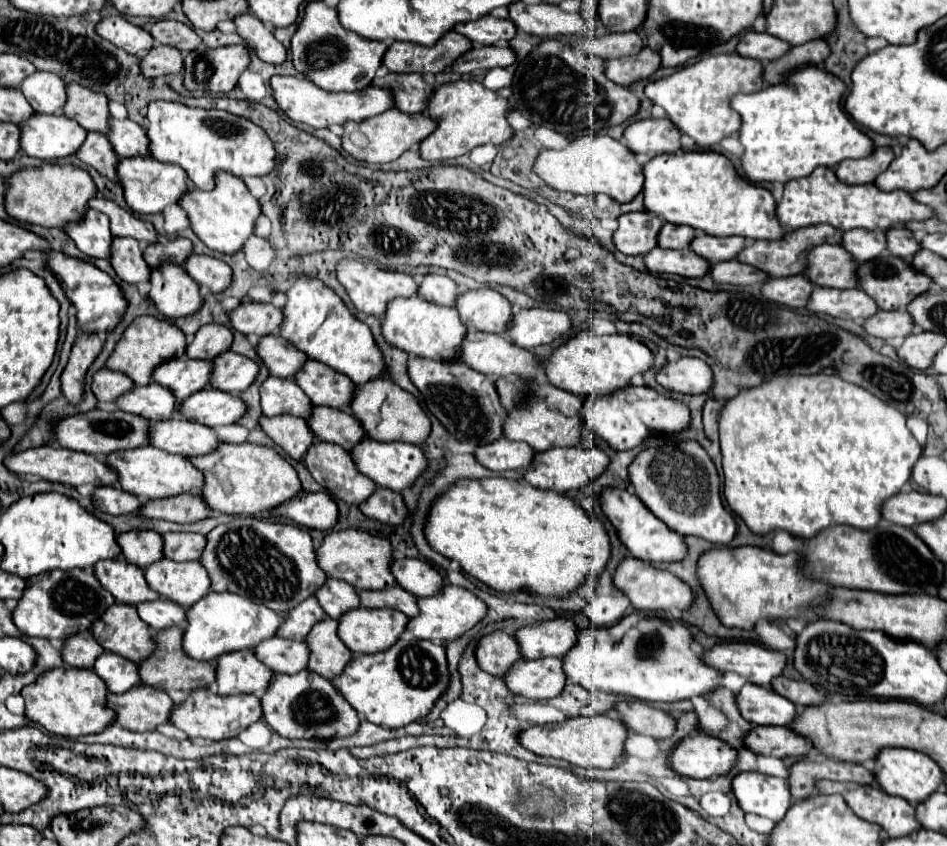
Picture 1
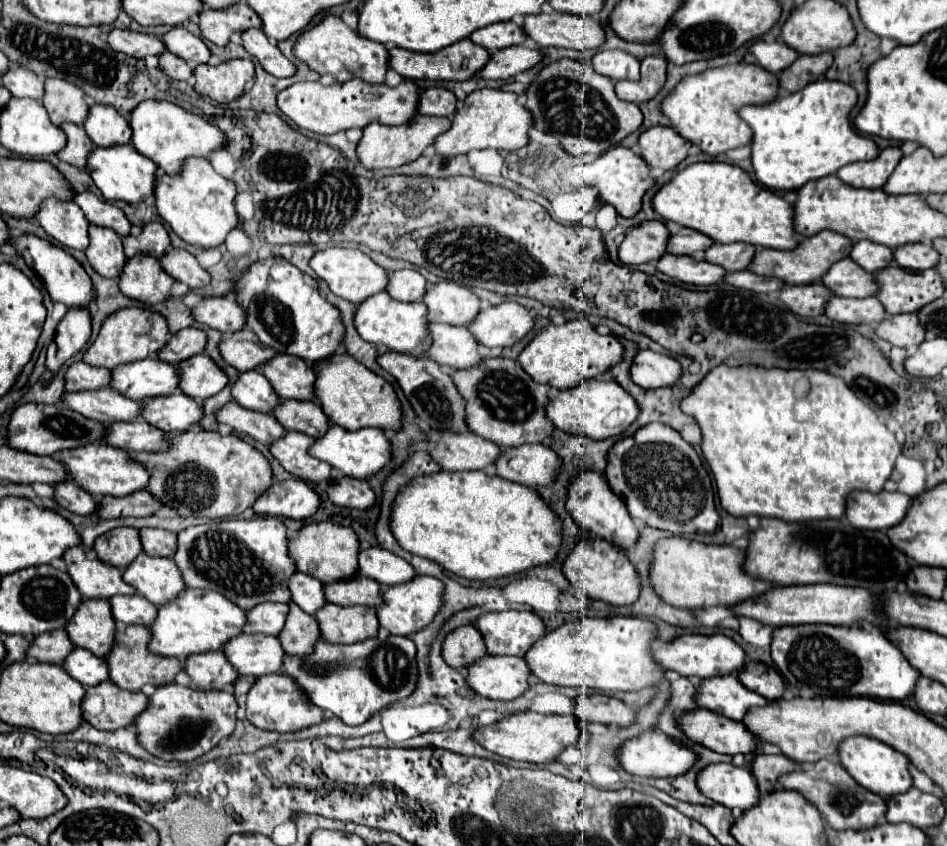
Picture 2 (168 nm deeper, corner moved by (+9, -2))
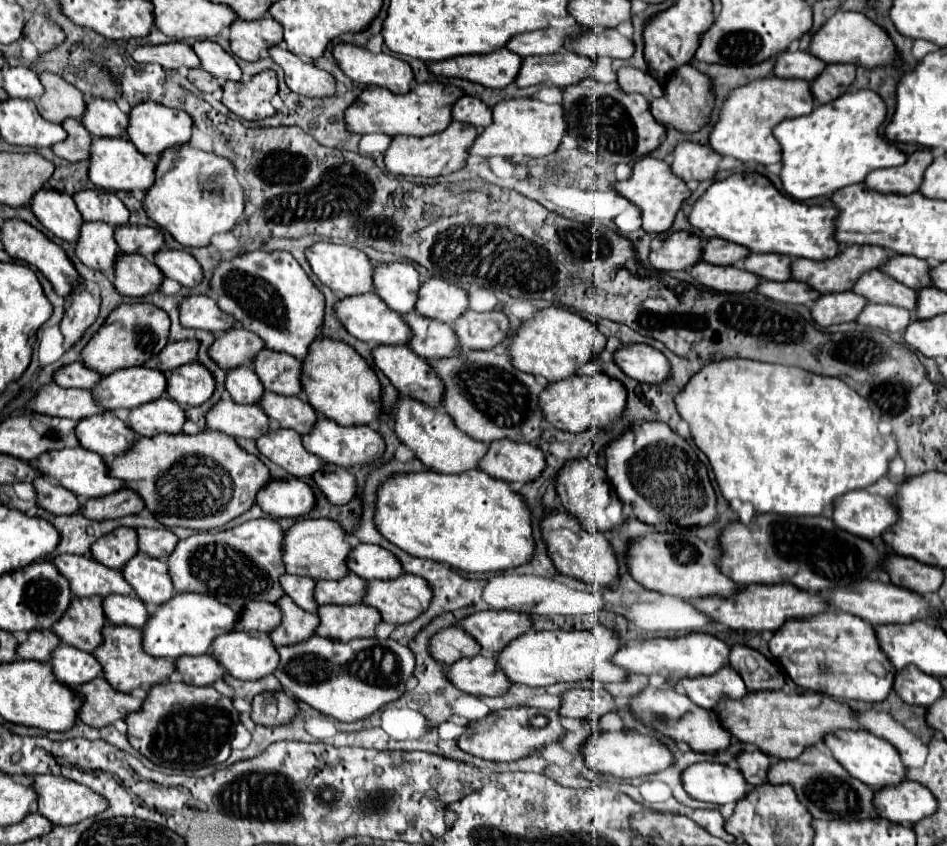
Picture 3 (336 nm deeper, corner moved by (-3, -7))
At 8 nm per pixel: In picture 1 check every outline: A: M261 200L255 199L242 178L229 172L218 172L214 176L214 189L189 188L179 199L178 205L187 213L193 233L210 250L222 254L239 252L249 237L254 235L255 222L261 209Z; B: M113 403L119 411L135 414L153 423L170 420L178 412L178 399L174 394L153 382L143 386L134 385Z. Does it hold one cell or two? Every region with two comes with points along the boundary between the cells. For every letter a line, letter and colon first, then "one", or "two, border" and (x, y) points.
A: one
B: one

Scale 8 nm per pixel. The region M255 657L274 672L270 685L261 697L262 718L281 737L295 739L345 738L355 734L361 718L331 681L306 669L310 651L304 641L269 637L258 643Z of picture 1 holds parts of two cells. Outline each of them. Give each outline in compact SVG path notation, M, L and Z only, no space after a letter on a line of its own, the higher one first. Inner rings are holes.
M269 637L258 643L255 657L277 674L299 673L306 669L310 651L304 641L292 641L280 637Z
M309 669L292 675L274 673L260 701L264 721L272 731L291 740L345 738L355 734L361 720L330 680Z

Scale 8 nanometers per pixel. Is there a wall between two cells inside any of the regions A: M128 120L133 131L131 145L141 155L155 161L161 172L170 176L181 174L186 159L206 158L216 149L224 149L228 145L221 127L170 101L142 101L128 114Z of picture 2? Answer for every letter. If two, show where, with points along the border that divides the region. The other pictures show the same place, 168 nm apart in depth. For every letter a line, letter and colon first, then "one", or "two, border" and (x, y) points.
A: one

